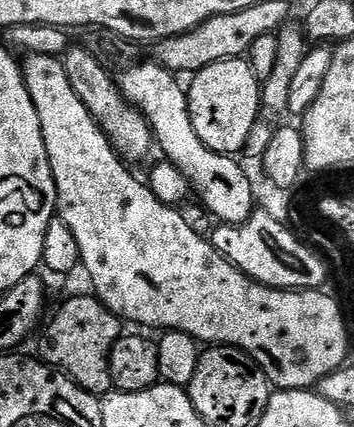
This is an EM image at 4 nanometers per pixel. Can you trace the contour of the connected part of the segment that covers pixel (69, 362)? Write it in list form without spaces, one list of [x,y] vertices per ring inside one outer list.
[[[94,293],[79,294],[71,298],[51,318],[47,327],[42,327],[39,338],[38,357],[68,374],[81,388],[96,396],[112,393],[111,373],[109,372],[109,356],[113,344],[121,336],[121,320],[117,315],[95,297]]]

